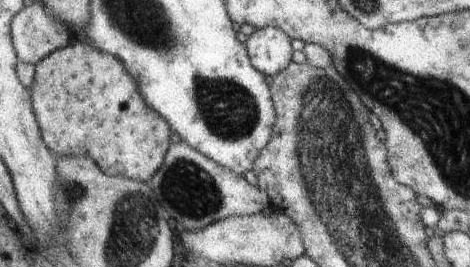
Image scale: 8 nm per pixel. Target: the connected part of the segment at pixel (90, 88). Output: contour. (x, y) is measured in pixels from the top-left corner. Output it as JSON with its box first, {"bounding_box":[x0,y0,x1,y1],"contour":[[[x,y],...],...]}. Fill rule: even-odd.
{"bounding_box":[29,38,170,181],"contour":[[[76,38],[72,45],[38,61],[29,92],[42,137],[54,153],[90,155],[106,173],[138,181],[148,181],[162,165],[170,145],[170,125],[144,103],[118,57],[94,49],[86,38]]]}

